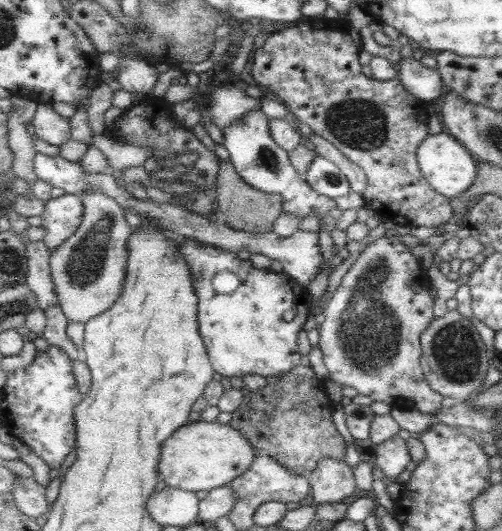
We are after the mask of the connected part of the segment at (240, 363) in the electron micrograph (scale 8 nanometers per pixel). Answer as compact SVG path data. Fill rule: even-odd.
M183 239L177 245L179 245L177 253L187 261L191 275L194 276L195 292L199 297L199 329L206 343L211 363L217 373L228 378L242 378L251 373L265 377L274 375L280 378L301 365L303 355L299 351L297 337L311 316L312 307L311 293L303 284L295 278L291 278L285 271L275 273L269 267L258 269L253 267L253 263L249 259L243 261L237 258L237 253L217 248L211 244L203 244L194 239ZM223 271L231 271L241 278L241 287L231 295L221 295L213 287L213 278Z

